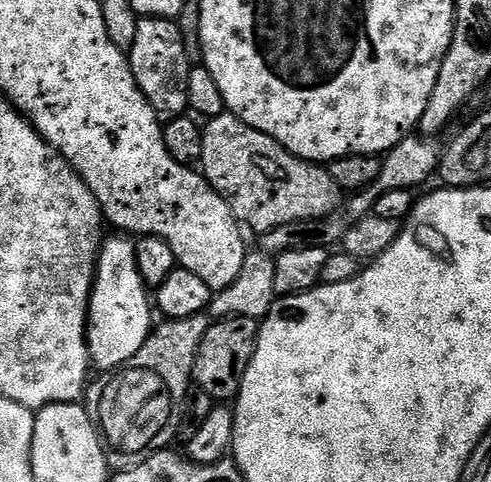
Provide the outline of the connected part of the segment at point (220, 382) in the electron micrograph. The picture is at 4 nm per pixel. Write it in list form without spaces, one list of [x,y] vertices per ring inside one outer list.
[[[234,315],[213,321],[196,353],[196,366],[192,369],[195,385],[204,390],[217,403],[228,404],[240,392],[240,385],[246,376],[250,360],[256,357],[256,338],[252,326],[257,319]]]

